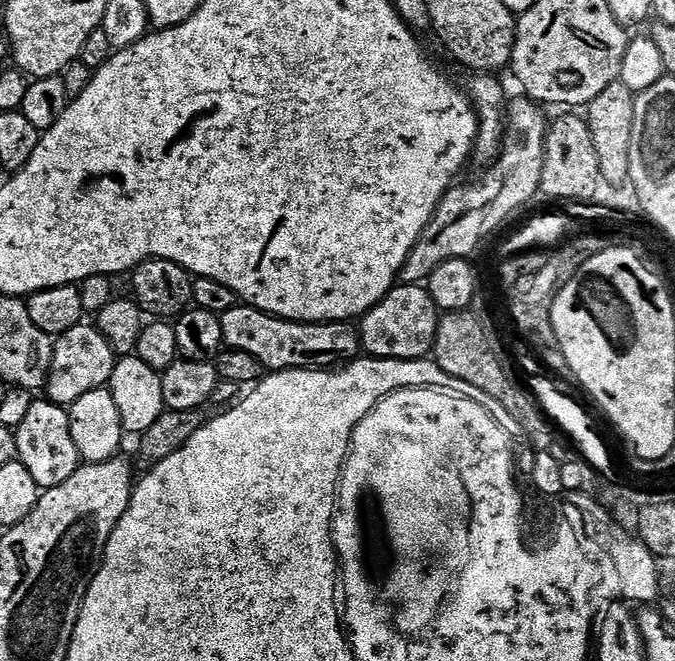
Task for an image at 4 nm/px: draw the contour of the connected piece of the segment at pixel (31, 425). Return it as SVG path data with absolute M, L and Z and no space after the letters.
M47 398L33 399L26 418L14 431L18 438L18 462L30 470L34 482L38 482L41 490L62 486L70 474L80 469L82 461L78 446L74 446L74 434L70 434L70 418L65 405L55 404Z

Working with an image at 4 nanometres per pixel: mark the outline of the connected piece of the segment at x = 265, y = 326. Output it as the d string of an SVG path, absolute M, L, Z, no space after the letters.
M237 306L222 314L222 338L225 349L251 354L269 373L286 370L335 370L361 359L359 331L351 323L311 324L283 320L257 308Z

